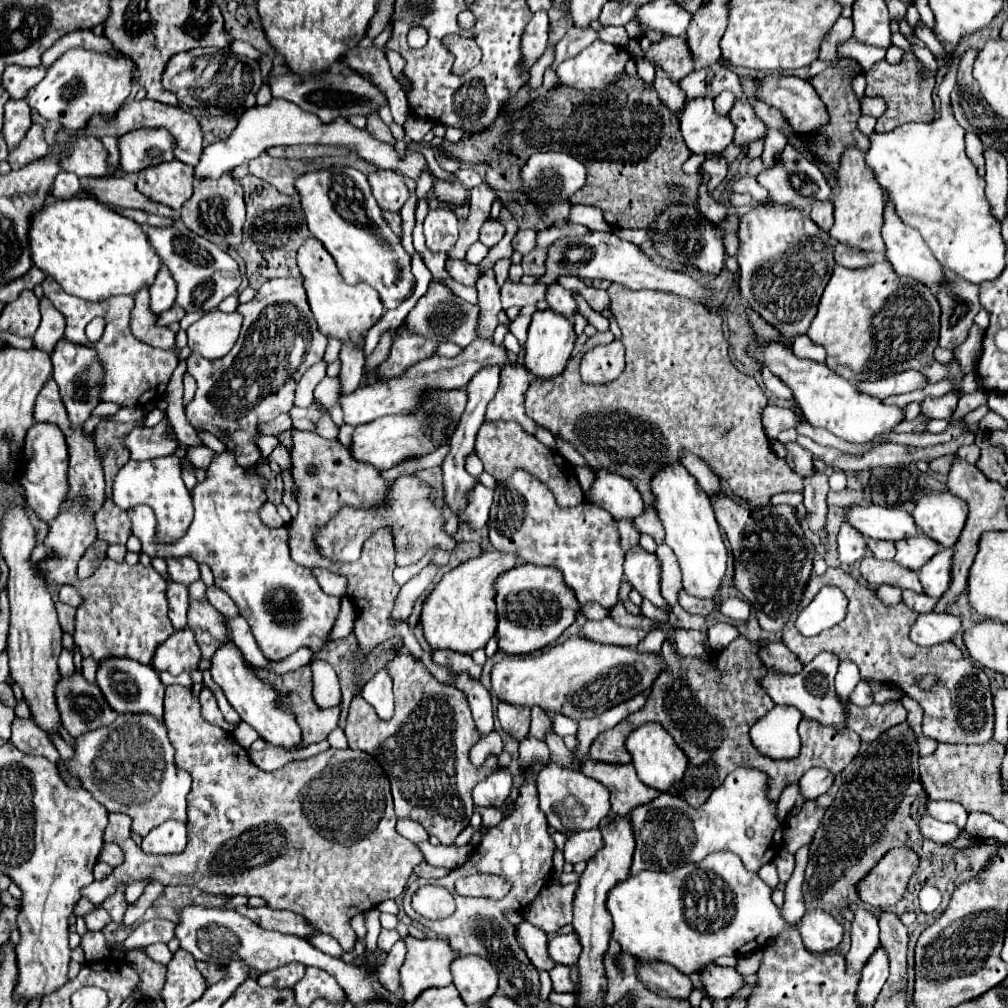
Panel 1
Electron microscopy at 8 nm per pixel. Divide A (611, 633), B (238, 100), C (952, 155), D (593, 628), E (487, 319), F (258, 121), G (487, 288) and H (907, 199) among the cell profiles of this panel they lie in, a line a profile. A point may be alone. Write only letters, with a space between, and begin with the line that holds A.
A D
B
C H
E G
F

